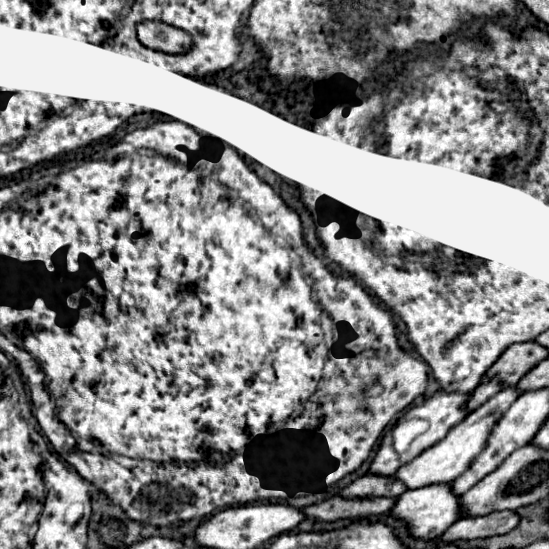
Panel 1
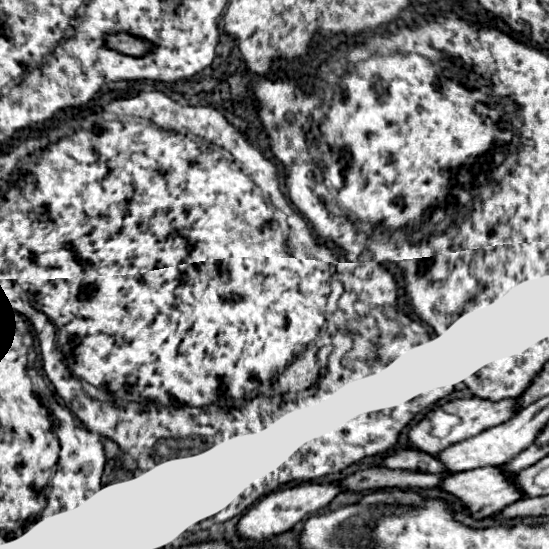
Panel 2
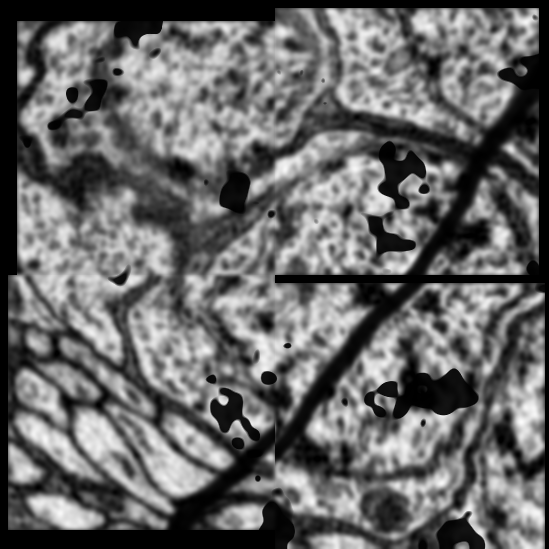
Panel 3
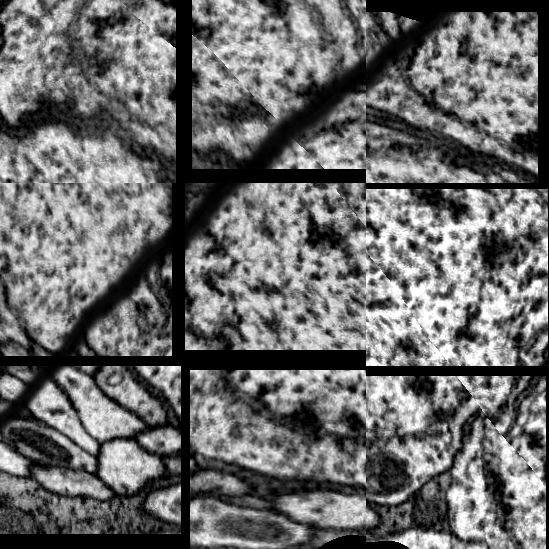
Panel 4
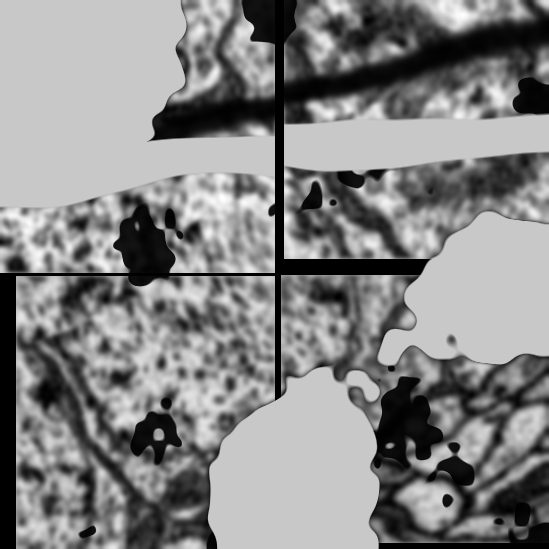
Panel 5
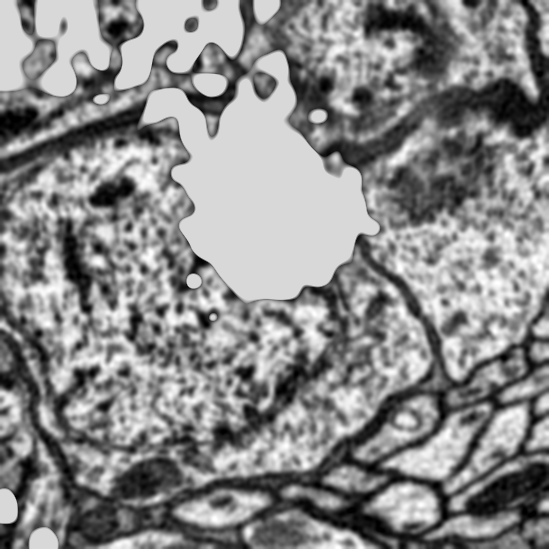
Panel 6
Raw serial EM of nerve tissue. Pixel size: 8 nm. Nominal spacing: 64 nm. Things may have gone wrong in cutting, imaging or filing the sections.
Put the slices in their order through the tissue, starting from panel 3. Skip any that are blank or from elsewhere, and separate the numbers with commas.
3, 4, 6, 5, 1, 2

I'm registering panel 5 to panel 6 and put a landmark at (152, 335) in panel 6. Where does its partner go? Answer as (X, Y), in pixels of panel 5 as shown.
(181, 327)

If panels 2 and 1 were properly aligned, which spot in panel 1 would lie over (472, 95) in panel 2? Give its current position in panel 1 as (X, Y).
(510, 88)

